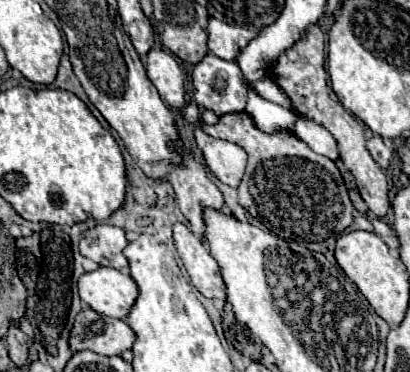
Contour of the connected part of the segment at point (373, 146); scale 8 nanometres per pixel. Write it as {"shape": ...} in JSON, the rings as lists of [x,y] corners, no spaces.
{"shape":[[[374,135],[370,141],[368,141],[368,151],[370,151],[370,155],[374,157],[374,161],[382,167],[382,169],[386,169],[386,167],[390,167],[390,161],[392,161],[392,147],[380,137],[380,135]]]}

